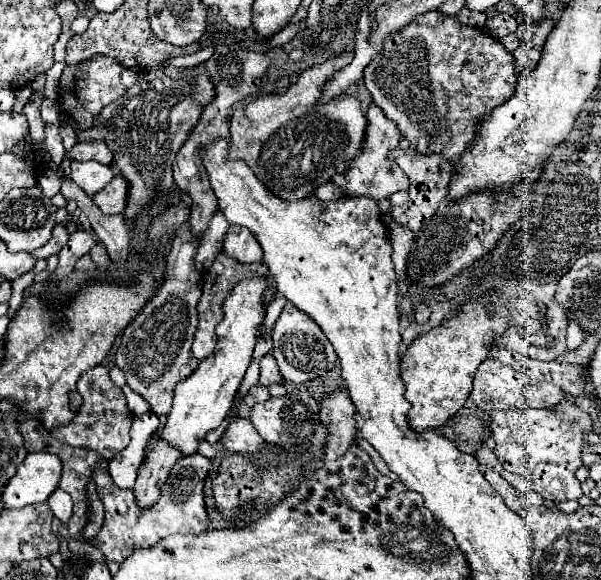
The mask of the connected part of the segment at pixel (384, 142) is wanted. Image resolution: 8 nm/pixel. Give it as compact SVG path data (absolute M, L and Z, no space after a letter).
M370 105L368 111L366 111L366 117L368 117L368 131L366 131L366 143L364 143L364 149L360 153L358 159L354 159L354 163L350 163L350 171L344 173L344 175L334 175L334 183L338 187L342 187L346 191L346 195L350 197L360 197L360 195L366 195L370 199L384 199L386 195L392 195L396 191L404 191L408 189L410 181L408 177L404 175L404 171L396 165L396 161L388 161L388 153L390 149L396 149L398 141L402 139L400 131L396 129L396 125L376 107L376 105Z

